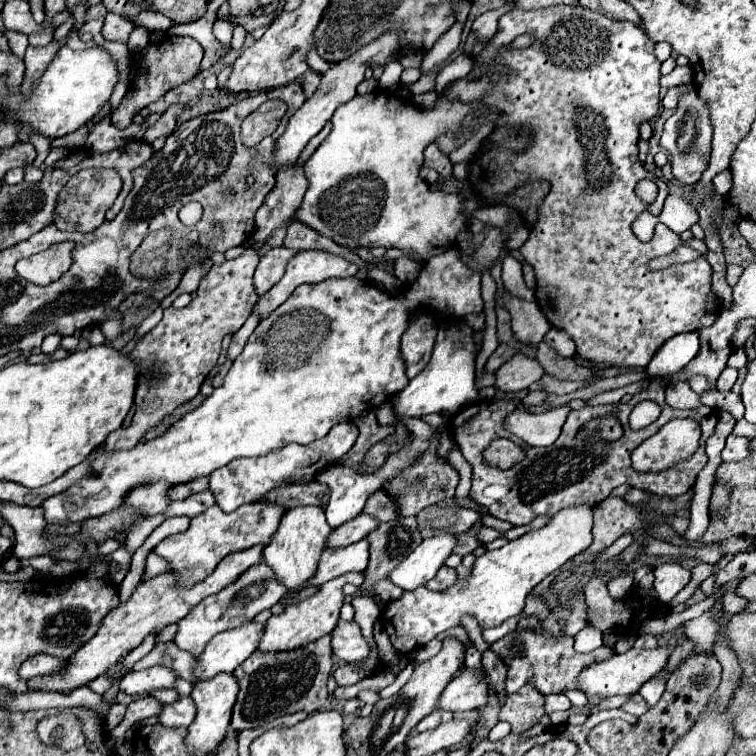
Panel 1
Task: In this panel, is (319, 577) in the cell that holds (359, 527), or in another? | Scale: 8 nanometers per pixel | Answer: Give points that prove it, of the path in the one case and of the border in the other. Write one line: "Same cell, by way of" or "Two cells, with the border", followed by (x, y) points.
Two cells, with the border (325, 548), (337, 549), (340, 547), (347, 547), (348, 545), (352, 545), (352, 543), (357, 543), (358, 541), (361, 541), (362, 539), (366, 538)

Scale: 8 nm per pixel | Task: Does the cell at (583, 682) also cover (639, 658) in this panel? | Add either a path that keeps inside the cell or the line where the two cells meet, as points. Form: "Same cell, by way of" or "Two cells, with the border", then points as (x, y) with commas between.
Same cell, by way of (638, 671)

